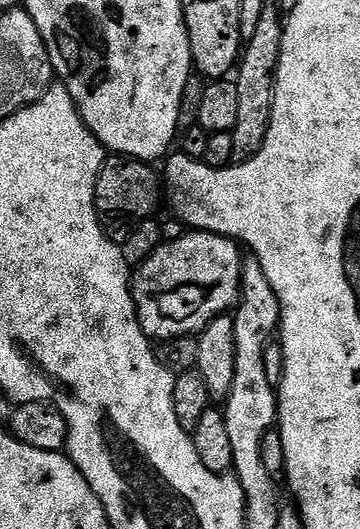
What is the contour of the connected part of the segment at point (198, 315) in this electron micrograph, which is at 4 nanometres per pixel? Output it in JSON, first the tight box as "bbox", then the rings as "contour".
{"bbox":[131,230,243,340],"contour":[[[189,230],[174,242],[162,241],[155,253],[136,267],[131,278],[133,303],[137,309],[137,323],[151,340],[174,338],[175,336],[200,335],[211,320],[221,314],[229,314],[241,300],[241,268],[243,250],[231,238],[212,234],[206,230]]]}

